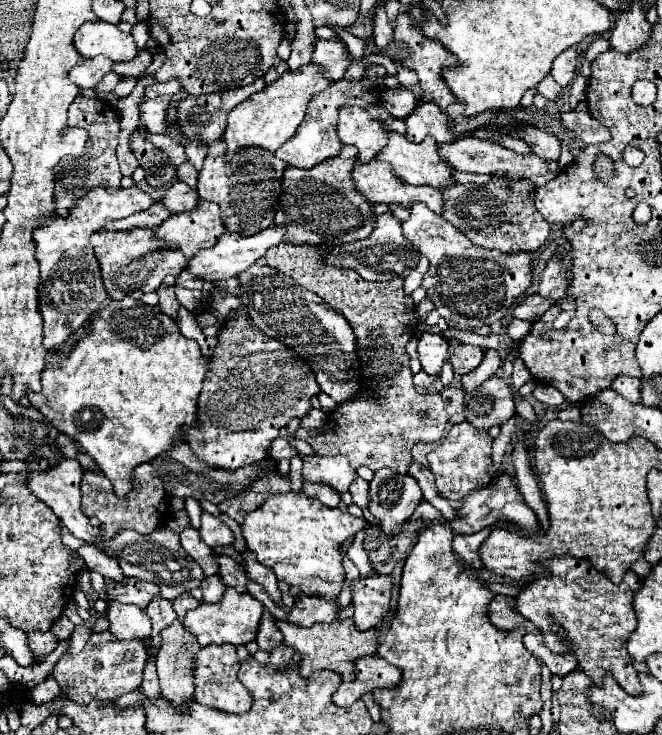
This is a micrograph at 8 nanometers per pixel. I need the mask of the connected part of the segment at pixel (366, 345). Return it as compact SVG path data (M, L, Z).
M281 241L277 247L271 247L267 251L265 259L271 267L279 269L281 273L293 277L301 287L307 291L313 291L319 295L329 307L337 309L353 327L357 339L359 339L359 359L363 363L363 379L371 385L371 389L363 391L363 397L353 399L351 403L339 403L333 413L329 413L327 423L321 429L297 429L297 437L307 441L317 455L345 455L353 467L369 467L371 471L379 471L383 467L395 469L399 473L407 473L407 463L413 461L411 449L415 443L433 443L443 437L445 423L447 423L447 411L441 395L425 393L421 395L413 383L413 373L409 369L409 355L405 351L407 341L415 333L419 319L415 315L415 303L411 295L403 293L403 279L395 277L391 281L373 283L365 281L359 273L353 269L323 265L323 247L321 245L295 245L289 241Z

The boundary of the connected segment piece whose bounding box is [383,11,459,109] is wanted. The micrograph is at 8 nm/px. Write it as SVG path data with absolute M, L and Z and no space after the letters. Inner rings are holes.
M407 11L399 13L397 19L395 19L395 45L393 47L387 47L383 51L391 61L395 63L401 63L403 67L419 73L419 79L421 79L421 89L425 91L425 97L429 101L433 101L435 105L439 105L441 109L447 109L451 103L457 101L457 97L451 93L451 89L447 89L445 81L443 81L443 67L449 67L453 69L459 59L447 51L437 39L429 39L423 35L421 31L421 23L415 23Z

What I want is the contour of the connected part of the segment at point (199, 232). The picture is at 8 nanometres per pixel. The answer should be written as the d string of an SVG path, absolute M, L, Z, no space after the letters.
M201 201L199 207L189 213L175 213L163 221L161 227L157 227L159 239L179 243L181 253L187 257L215 245L225 231L227 229L219 215L219 207L211 201Z

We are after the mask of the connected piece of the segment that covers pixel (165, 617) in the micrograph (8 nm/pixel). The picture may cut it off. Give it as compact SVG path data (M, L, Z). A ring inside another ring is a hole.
M157 595L157 597L153 597L151 603L147 605L145 613L151 617L151 623L153 623L153 633L151 633L149 639L153 641L155 651L157 651L157 649L159 649L159 643L161 643L159 633L161 633L161 629L165 629L167 625L171 625L171 623L175 621L175 611L173 611L171 601L167 601L167 599L163 599L163 597Z

